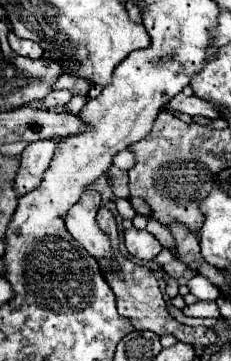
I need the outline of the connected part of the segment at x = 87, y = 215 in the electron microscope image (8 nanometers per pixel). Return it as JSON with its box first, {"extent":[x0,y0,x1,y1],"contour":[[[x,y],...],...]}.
{"extent":[66,190,118,270],"contour":[[[84,190],[80,200],[68,210],[66,214],[66,230],[78,240],[90,256],[100,262],[100,268],[118,270],[110,256],[110,242],[108,236],[96,226],[96,212],[100,208],[100,192],[98,190]]]}

